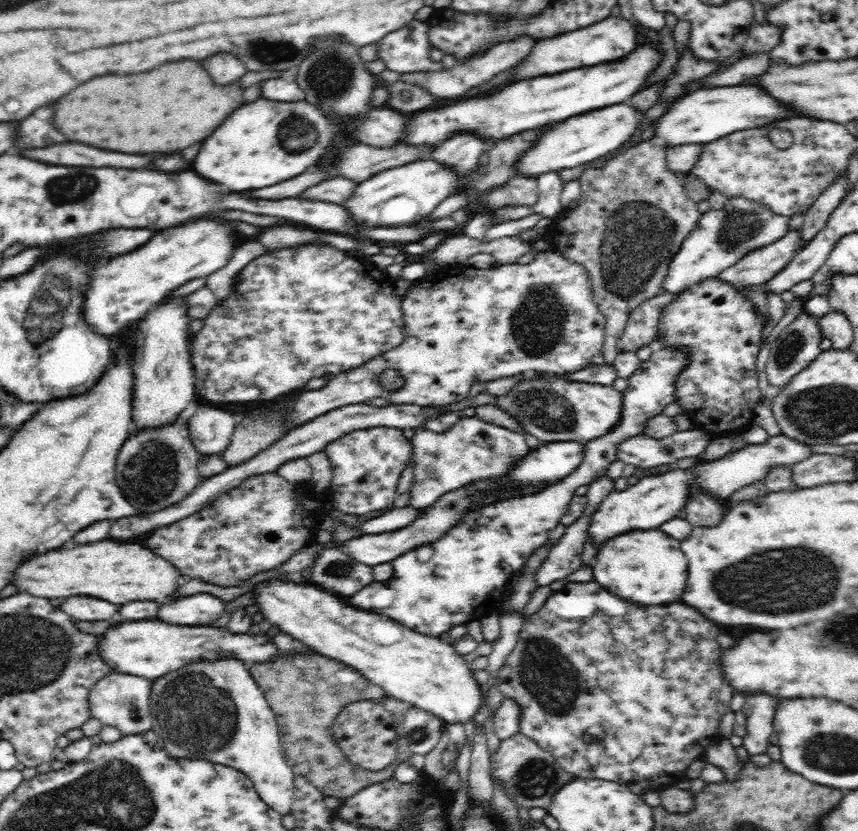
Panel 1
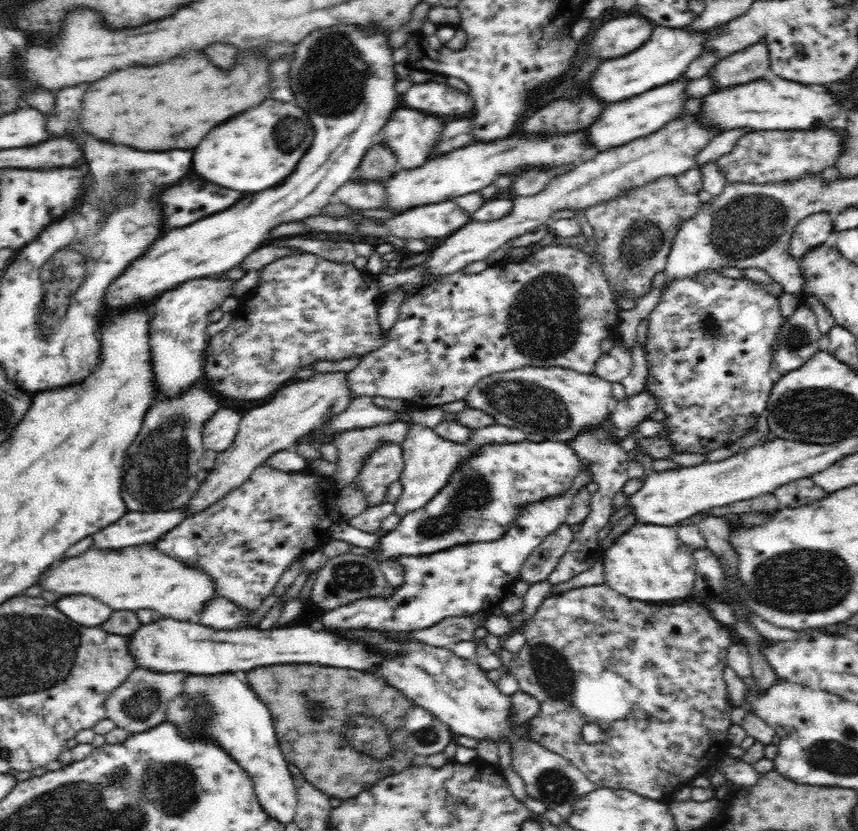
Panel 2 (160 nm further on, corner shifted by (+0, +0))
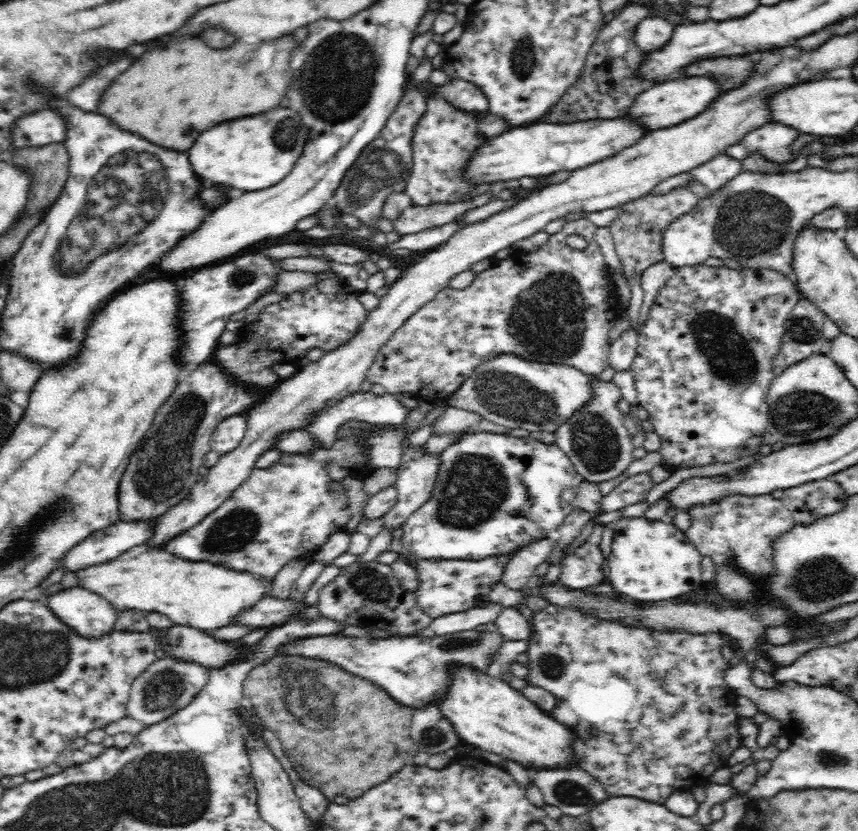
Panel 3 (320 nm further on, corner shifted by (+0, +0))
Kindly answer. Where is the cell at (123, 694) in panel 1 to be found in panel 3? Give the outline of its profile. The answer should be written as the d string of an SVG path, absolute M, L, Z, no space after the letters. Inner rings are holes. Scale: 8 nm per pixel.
M160 655L160 658L151 666L148 666L148 669L133 682L130 702L126 707L127 716L143 722L148 727L157 722L162 722L177 710L188 706L194 701L194 698L207 685L210 671L208 667L196 662Z

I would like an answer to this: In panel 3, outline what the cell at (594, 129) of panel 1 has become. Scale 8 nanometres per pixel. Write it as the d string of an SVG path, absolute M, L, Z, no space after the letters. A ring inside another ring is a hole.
M713 76L672 78L670 81L658 83L637 94L636 100L625 115L637 118L648 130L670 128L670 126L680 124L689 118L694 118L697 114L702 114L712 102L720 98L725 92L721 82Z

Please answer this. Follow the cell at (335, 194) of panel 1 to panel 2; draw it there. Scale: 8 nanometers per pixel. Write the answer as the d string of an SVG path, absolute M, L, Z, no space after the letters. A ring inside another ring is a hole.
M351 180L335 193L335 201L344 203L346 207L362 210L388 210L387 192L384 183L359 184Z

